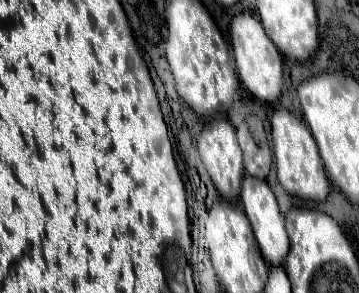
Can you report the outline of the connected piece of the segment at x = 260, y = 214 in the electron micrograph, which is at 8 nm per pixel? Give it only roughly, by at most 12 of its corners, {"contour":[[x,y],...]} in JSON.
{"contour":[[244,175],[242,205],[262,257],[282,265],[288,235],[266,181]]}

